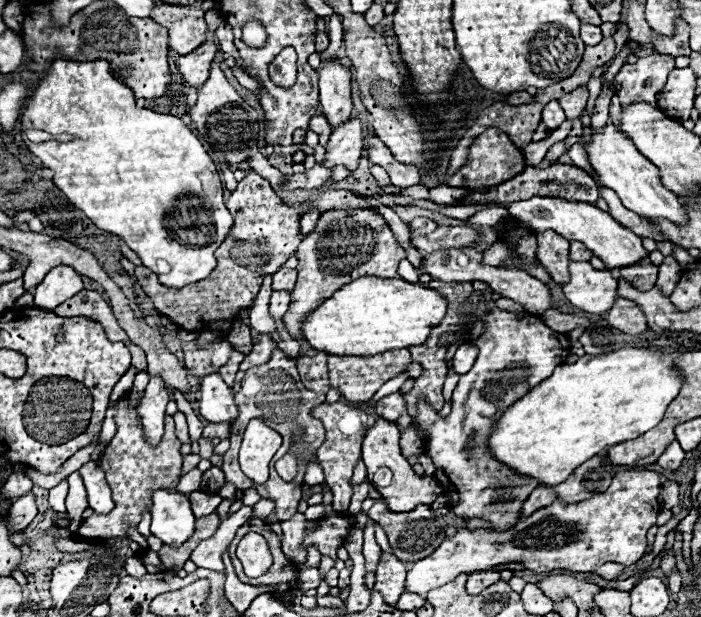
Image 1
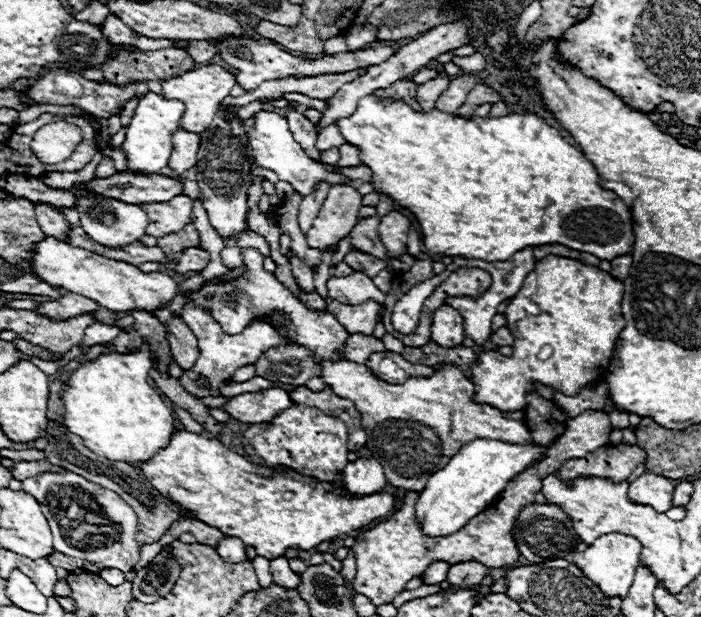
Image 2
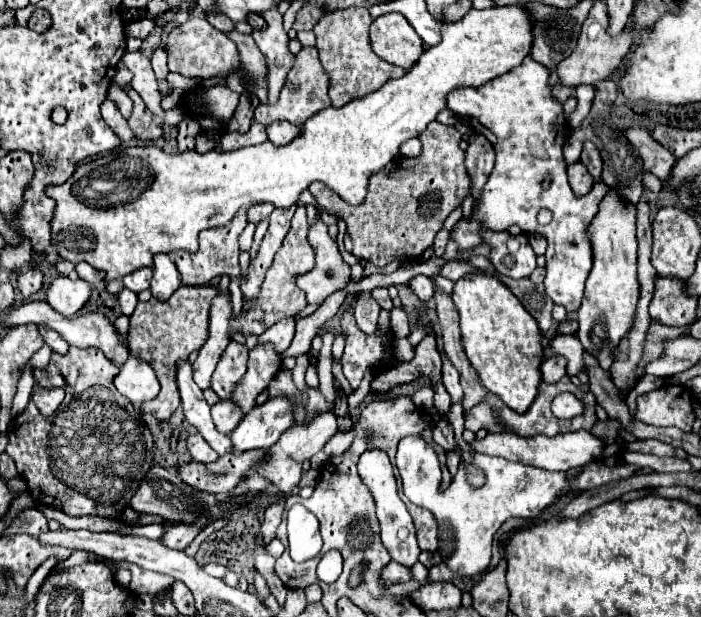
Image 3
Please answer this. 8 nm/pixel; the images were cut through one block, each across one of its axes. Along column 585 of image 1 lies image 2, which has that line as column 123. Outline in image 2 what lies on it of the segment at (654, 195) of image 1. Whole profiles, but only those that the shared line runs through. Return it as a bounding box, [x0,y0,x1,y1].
[122,92,184,174]

